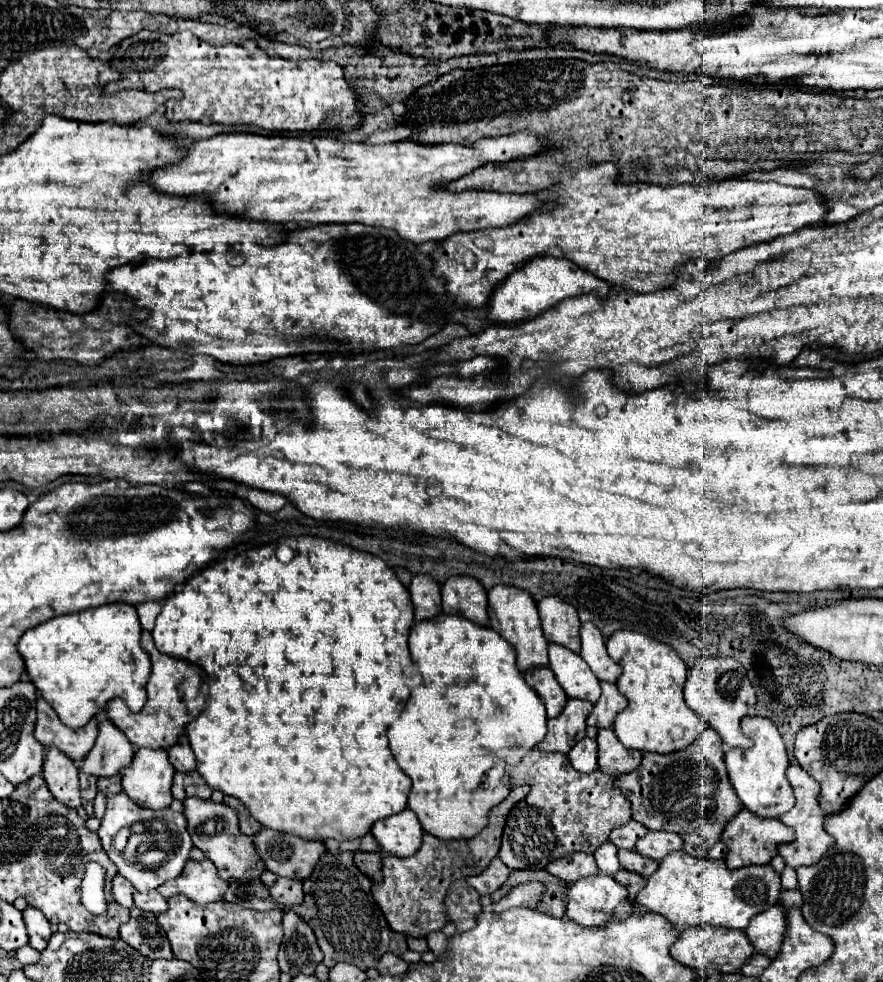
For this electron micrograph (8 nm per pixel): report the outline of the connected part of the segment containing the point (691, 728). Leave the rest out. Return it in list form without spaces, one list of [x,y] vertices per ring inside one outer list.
[[[616,632],[616,636],[608,638],[606,646],[610,658],[622,668],[616,686],[628,700],[628,708],[620,712],[614,722],[614,734],[618,740],[626,748],[656,754],[670,754],[690,746],[706,724],[682,698],[688,670],[674,648],[638,632]]]

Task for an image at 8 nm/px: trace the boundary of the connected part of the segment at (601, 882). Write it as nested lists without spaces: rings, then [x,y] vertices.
[[[596,874],[568,886],[566,916],[580,926],[600,928],[614,918],[622,902],[626,902],[624,886],[606,874]]]

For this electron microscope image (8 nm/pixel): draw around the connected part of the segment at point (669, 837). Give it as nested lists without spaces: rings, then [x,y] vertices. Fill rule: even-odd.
[[[648,832],[648,836],[638,840],[634,850],[638,854],[646,856],[646,858],[660,862],[670,852],[676,852],[676,850],[682,850],[682,848],[684,848],[682,838],[672,834],[672,832]]]

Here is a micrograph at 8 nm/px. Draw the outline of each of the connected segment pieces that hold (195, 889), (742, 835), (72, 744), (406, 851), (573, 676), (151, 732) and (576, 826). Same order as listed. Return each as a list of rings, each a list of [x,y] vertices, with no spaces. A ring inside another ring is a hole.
[[[208,858],[200,862],[190,860],[176,880],[168,880],[158,888],[164,898],[170,898],[174,894],[186,894],[196,904],[220,902],[226,890],[228,882],[220,880],[216,866]]]
[[[746,808],[724,828],[722,836],[724,844],[728,846],[726,866],[728,868],[744,868],[752,864],[770,864],[770,860],[778,854],[780,844],[788,844],[794,840],[794,832],[784,826],[780,820],[760,820],[760,816],[748,812]]]
[[[38,698],[36,708],[38,708],[38,722],[34,732],[36,740],[40,740],[40,744],[46,748],[56,746],[74,762],[80,762],[96,742],[98,718],[92,718],[86,726],[72,730],[60,722],[58,714],[44,698]]]
[[[406,808],[400,814],[388,816],[372,826],[372,836],[380,842],[386,854],[394,854],[400,858],[412,856],[422,846],[422,826],[416,814]]]
[[[550,644],[548,648],[550,658],[550,670],[554,672],[556,680],[568,694],[568,698],[588,700],[592,704],[600,698],[600,682],[588,668],[588,664],[574,652],[568,652],[568,648],[560,648],[558,644]]]
[[[142,632],[142,644],[152,662],[152,674],[146,686],[148,702],[138,714],[134,714],[128,706],[114,700],[112,704],[108,704],[106,716],[126,734],[126,738],[134,746],[166,750],[178,742],[178,738],[184,734],[186,724],[192,722],[192,718],[196,718],[206,708],[206,676],[200,668],[158,652],[150,632]]]
[[[536,748],[528,752],[518,766],[510,768],[510,786],[522,784],[530,786],[530,794],[512,808],[498,854],[510,870],[540,870],[570,852],[594,854],[616,826],[632,820],[628,798],[614,786],[614,776],[600,770],[580,774],[560,752],[546,754]]]

